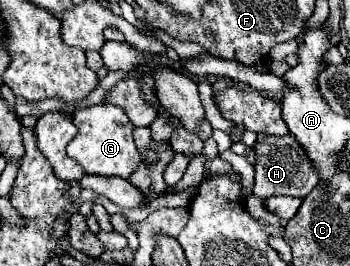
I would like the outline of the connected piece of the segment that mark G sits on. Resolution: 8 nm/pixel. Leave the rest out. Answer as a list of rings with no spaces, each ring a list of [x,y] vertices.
[[[100,103],[100,105],[90,105],[90,107],[80,107],[72,113],[74,117],[74,125],[78,127],[76,137],[68,143],[66,153],[80,163],[86,173],[90,175],[116,175],[122,179],[128,179],[132,175],[132,171],[136,171],[140,167],[140,151],[136,149],[132,131],[134,125],[132,121],[124,115],[122,107],[110,105],[110,103]]]

